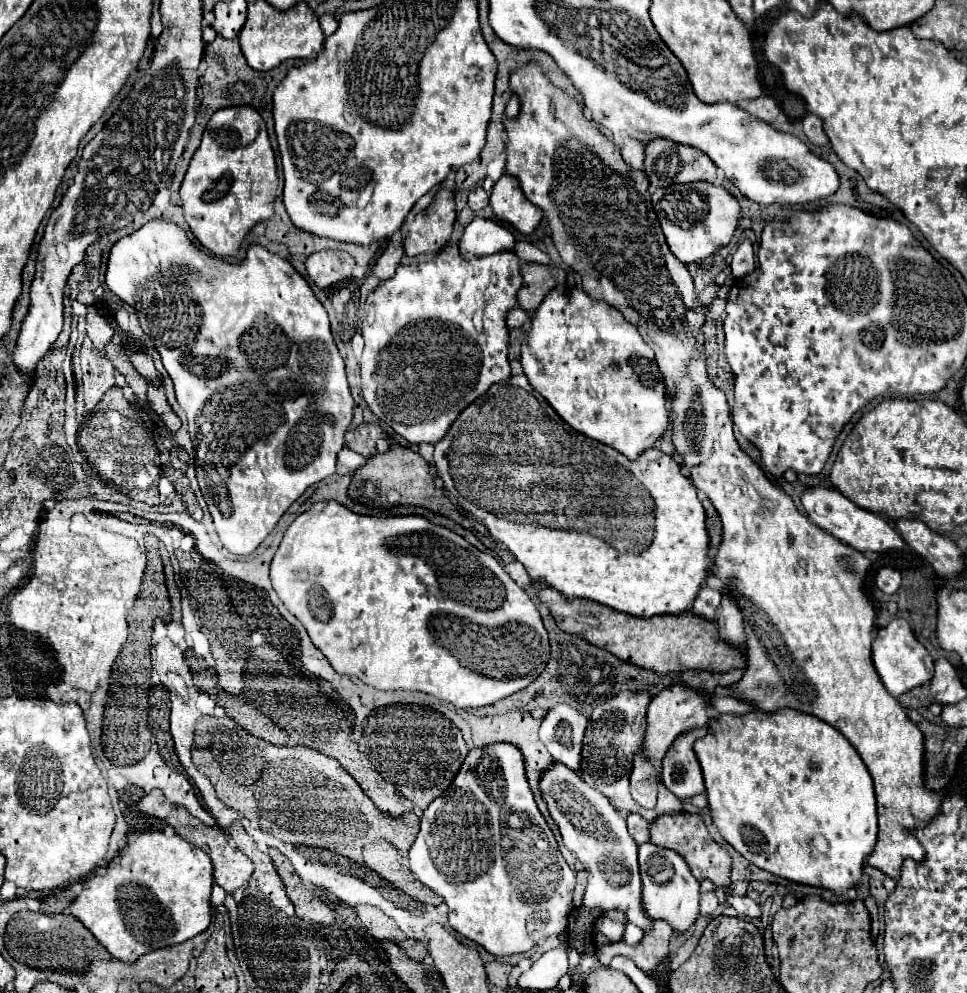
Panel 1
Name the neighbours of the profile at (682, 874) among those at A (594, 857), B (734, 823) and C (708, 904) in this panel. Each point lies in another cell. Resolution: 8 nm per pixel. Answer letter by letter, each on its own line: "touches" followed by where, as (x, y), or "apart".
A: touches (642, 887)
B: apart
C: touches (698, 903)

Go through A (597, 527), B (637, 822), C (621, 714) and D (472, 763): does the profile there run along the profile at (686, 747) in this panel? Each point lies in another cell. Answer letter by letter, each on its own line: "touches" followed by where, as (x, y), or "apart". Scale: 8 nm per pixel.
A: apart
B: apart
C: touches (670, 791)
D: apart

